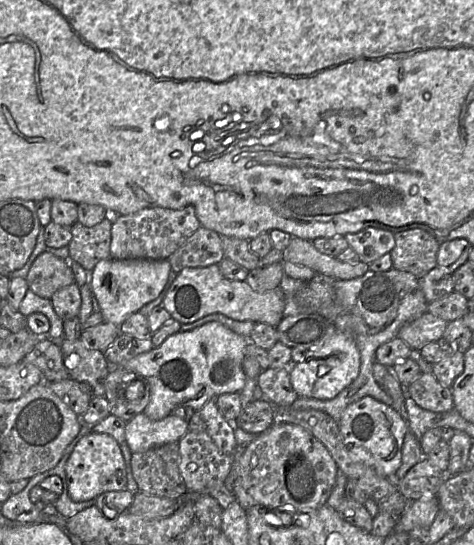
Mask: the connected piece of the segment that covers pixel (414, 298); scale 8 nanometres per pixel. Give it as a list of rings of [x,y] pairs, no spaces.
[[[391,268],[387,271],[367,271],[351,280],[336,280],[334,299],[318,314],[333,321],[336,330],[346,332],[360,352],[360,370],[357,378],[335,398],[318,400],[298,397],[291,406],[297,410],[318,410],[331,416],[337,423],[344,410],[365,396],[370,396],[396,410],[408,423],[405,406],[396,405],[392,398],[377,384],[373,377],[373,364],[378,347],[397,337],[400,328],[427,312],[428,302],[420,288],[419,279],[412,273]]]

